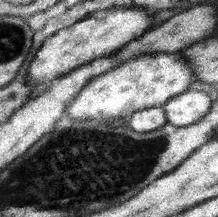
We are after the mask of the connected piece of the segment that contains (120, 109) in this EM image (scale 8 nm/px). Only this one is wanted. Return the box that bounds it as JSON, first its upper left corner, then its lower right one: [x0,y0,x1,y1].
[66,52,195,120]

